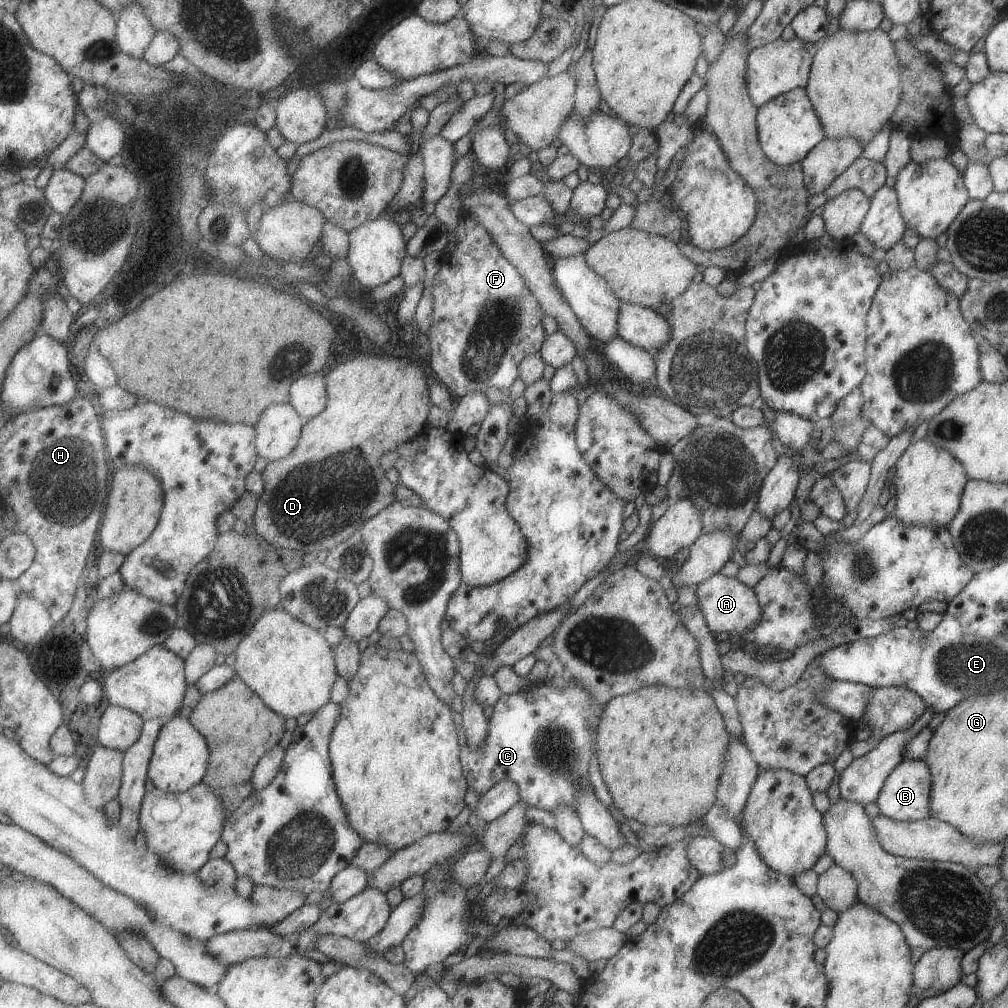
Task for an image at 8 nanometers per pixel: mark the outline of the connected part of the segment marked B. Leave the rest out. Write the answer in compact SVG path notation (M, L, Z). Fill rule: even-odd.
M903 759L886 778L876 802L881 814L892 820L924 820L930 816L930 790L932 790L932 777L924 759Z

